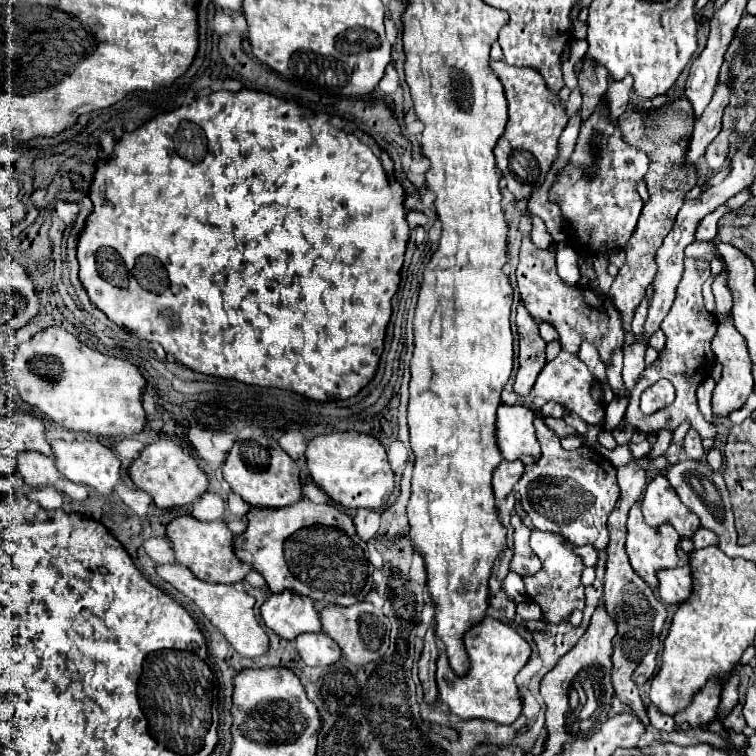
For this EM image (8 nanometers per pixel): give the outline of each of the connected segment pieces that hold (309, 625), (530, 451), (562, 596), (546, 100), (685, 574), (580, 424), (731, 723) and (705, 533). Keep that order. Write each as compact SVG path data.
M291 591L271 595L261 605L261 619L271 631L289 641L301 633L321 631L321 619L315 603L309 597L301 597Z
M525 403L497 409L497 441L505 461L521 459L525 465L539 461L541 445L535 435L535 411Z
M533 529L531 533L531 549L541 559L543 567L535 575L523 579L527 587L527 599L539 603L543 615L551 623L561 623L563 619L569 619L573 609L585 607L585 587L581 583L583 561L565 545L563 537L557 537L555 533L543 533L539 529Z
M493 61L491 69L505 87L509 119L505 133L495 145L495 159L501 175L507 181L507 189L517 201L529 201L533 191L545 183L545 177L559 153L559 135L567 125L567 113L563 101L549 93L545 79L529 67L513 67L505 61Z
M689 565L659 571L657 577L659 577L657 595L659 595L667 605L683 603L683 601L689 599L691 589L693 589L693 579L691 579L693 575L691 575L691 567L689 567Z
M565 413L565 415L563 415L563 419L565 419L565 421L567 421L567 423L569 423L569 425L571 425L575 431L577 431L577 435L583 435L583 437L587 435L589 425L587 425L585 421L581 421L581 419L579 419L575 413Z
M737 703L733 709L731 709L731 713L729 715L725 715L725 717L721 717L719 721L723 723L723 727L731 727L731 729L735 729L737 733L745 727L745 719L743 719L743 713L741 713L741 709L743 709L743 705L741 703Z
M701 527L699 533L695 533L693 543L695 543L695 549L699 549L699 547L709 547L709 545L717 545L717 535L715 535L713 531Z

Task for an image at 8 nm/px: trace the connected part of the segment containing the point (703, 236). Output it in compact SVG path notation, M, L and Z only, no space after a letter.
M719 205L709 217L705 217L701 221L701 225L697 227L697 241L711 241L717 235L717 221L721 215L729 213L731 209L727 205Z

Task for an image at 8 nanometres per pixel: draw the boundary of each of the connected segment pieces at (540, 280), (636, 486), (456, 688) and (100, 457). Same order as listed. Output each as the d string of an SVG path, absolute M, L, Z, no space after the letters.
M529 235L523 237L521 245L521 255L519 255L519 267L517 267L517 287L521 293L521 299L527 307L527 311L539 319L551 323L557 333L559 333L559 343L565 351L577 353L579 345L583 341L591 341L597 345L599 355L605 363L609 363L611 351L621 347L623 343L623 329L621 329L621 317L617 315L611 319L605 313L619 313L611 299L607 295L593 293L589 287L579 287L579 285L565 285L555 269L555 247L549 249L539 249L533 247Z
M629 461L629 463L617 467L617 481L621 487L621 497L619 497L613 513L609 515L609 537L611 539L607 545L609 559L607 559L607 571L605 571L605 607L619 621L619 631L613 639L613 675L611 675L611 679L613 679L613 687L615 687L619 701L629 705L643 725L649 725L645 705L639 697L637 685L633 683L631 675L633 675L635 667L639 665L641 657L649 651L651 641L661 633L667 611L665 611L665 605L661 603L661 599L655 595L655 591L631 569L629 557L625 553L627 513L641 499L641 493L647 483L647 473L635 461Z
M485 617L465 635L465 649L471 659L469 677L457 677L449 663L445 651L439 653L437 661L437 687L441 689L441 701L449 711L461 719L491 719L497 723L511 725L523 709L523 699L515 683L517 673L525 667L531 655L529 643L509 625Z
M51 441L51 445L53 445L55 463L57 463L59 473L63 473L73 483L89 485L103 495L111 495L115 485L121 483L121 475L119 475L121 461L103 443L99 443L99 441L83 441L83 443L81 441Z

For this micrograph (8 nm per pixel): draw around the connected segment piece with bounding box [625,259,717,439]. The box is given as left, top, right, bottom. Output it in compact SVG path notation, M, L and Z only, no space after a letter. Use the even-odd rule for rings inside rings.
M685 259L685 275L681 279L681 283L677 285L677 295L675 295L675 301L667 313L667 317L663 319L661 323L661 331L665 333L667 341L665 341L665 349L659 353L659 361L653 363L651 367L645 369L643 377L639 379L639 383L635 385L633 389L633 401L631 401L631 407L627 407L627 413L625 413L625 419L641 429L641 431L647 431L647 433L657 433L661 431L663 427L667 429L675 429L681 421L689 421L693 425L693 429L699 431L701 437L711 437L715 439L717 435L717 429L713 423L709 423L699 407L697 407L697 397L695 397L695 389L699 387L699 383L705 379L707 371L713 367L713 351L711 351L711 339L715 337L715 331L717 331L717 317L711 315L705 305L703 305L703 295L701 295L701 285L709 279L709 261L707 259ZM657 379L667 379L673 383L675 387L675 403L667 405L665 409L653 413L653 415L641 415L641 409L639 409L639 397L641 393L651 387L653 383L657 383Z

